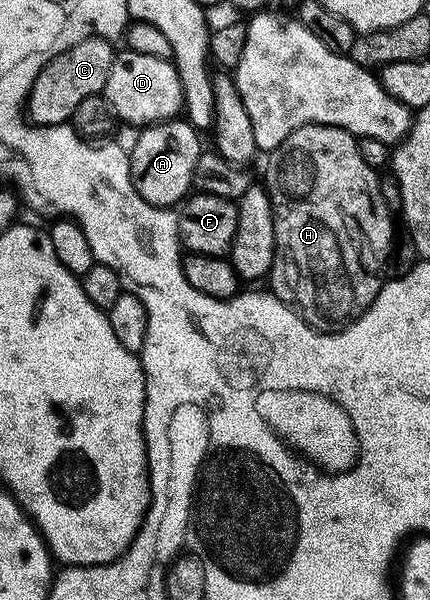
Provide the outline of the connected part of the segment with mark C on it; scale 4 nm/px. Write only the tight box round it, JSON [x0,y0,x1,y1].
[29,38,117,127]

